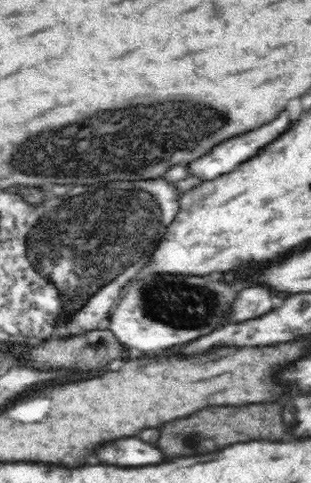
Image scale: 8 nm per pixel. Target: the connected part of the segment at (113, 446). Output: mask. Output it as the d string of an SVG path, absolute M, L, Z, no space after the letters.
M120 438L102 444L94 452L96 458L116 464L116 466L142 466L142 464L158 464L162 458L162 452L158 448L138 440L138 438Z

